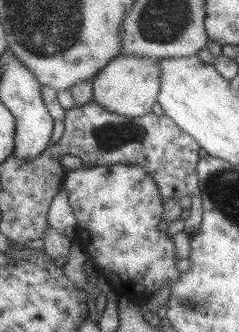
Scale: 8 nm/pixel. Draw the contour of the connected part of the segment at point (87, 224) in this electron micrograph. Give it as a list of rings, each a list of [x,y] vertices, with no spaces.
[[[111,164],[92,168],[80,167],[76,170],[65,171],[63,176],[64,179],[62,185],[65,191],[67,191],[67,201],[69,201],[69,206],[75,215],[78,227],[77,237],[75,240],[87,258],[92,262],[97,275],[101,275],[104,278],[104,280],[109,284],[110,289],[117,294],[119,298],[125,297],[134,303],[144,303],[148,300],[145,298],[145,295],[154,296],[155,292],[158,291],[162,285],[167,284],[170,286],[173,281],[177,281],[177,277],[179,277],[179,273],[181,272],[179,272],[175,267],[175,263],[179,259],[176,256],[176,248],[172,242],[172,238],[166,236],[165,233],[162,233],[161,230],[157,229],[157,224],[159,224],[163,218],[163,200],[159,195],[157,184],[155,184],[153,179],[151,179],[141,168],[133,167],[129,164]]]

